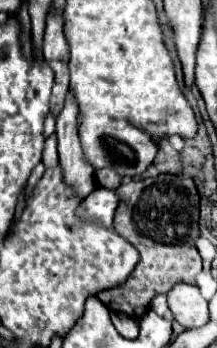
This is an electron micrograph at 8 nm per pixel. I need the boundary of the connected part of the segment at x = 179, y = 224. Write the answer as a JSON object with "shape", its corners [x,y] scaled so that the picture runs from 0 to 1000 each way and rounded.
{"shape":[[[760,500],[631,523],[613,517],[594,529],[558,529],[530,552],[558,569],[530,615],[530,667],[631,713],[650,753],[631,753],[631,770],[594,787],[576,816],[493,828],[465,839],[456,862],[512,897],[650,914],[677,897],[705,851],[770,845],[825,810],[899,816],[908,787],[926,782],[926,736],[899,713],[899,690],[917,678],[926,563],[899,517],[843,500]]]}

